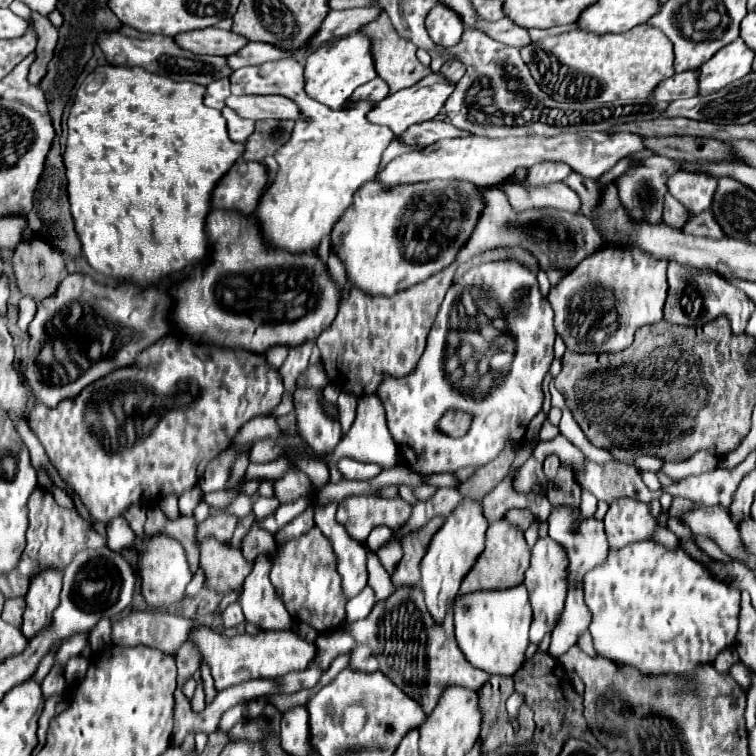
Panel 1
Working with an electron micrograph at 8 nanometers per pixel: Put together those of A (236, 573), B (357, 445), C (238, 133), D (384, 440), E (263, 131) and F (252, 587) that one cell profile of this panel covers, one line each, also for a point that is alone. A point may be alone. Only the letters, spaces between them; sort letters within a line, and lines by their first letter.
A
B D
C
E
F

